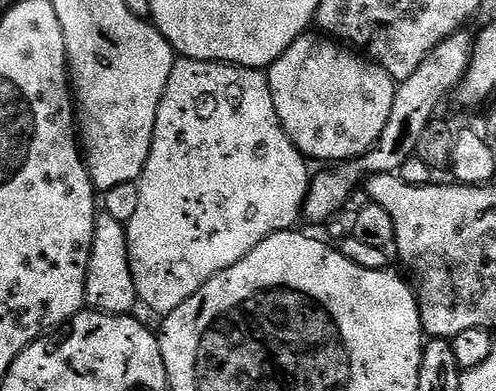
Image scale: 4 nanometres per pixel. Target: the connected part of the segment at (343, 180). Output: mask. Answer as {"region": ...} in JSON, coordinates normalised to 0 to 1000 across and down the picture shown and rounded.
{"region":[[[942,77],[915,82],[905,97],[897,97],[869,136],[841,169],[841,182],[825,189],[825,199],[802,207],[796,248],[792,251],[792,281],[784,292],[784,312],[776,312],[776,332],[768,343],[762,371],[744,381],[734,399],[720,399],[706,414],[667,425],[661,440],[635,440],[627,455],[627,473],[619,488],[619,504],[611,519],[607,545],[613,565],[627,573],[657,575],[673,563],[698,535],[700,509],[738,463],[744,450],[760,445],[802,442],[808,425],[841,384],[841,363],[849,340],[865,312],[879,304],[885,274],[893,253],[923,223],[933,194],[942,187],[942,171],[950,156],[952,84]]]}

